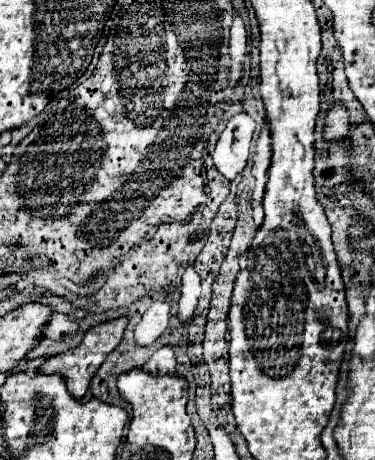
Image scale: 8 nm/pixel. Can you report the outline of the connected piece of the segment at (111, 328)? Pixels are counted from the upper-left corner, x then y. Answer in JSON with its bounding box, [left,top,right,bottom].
[41,317,127,399]

